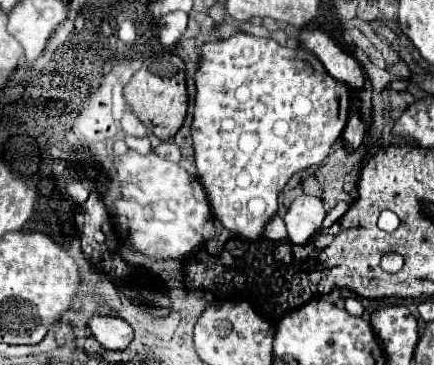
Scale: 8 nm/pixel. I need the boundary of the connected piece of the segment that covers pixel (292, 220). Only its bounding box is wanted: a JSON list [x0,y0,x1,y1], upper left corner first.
[285,194,327,246]

